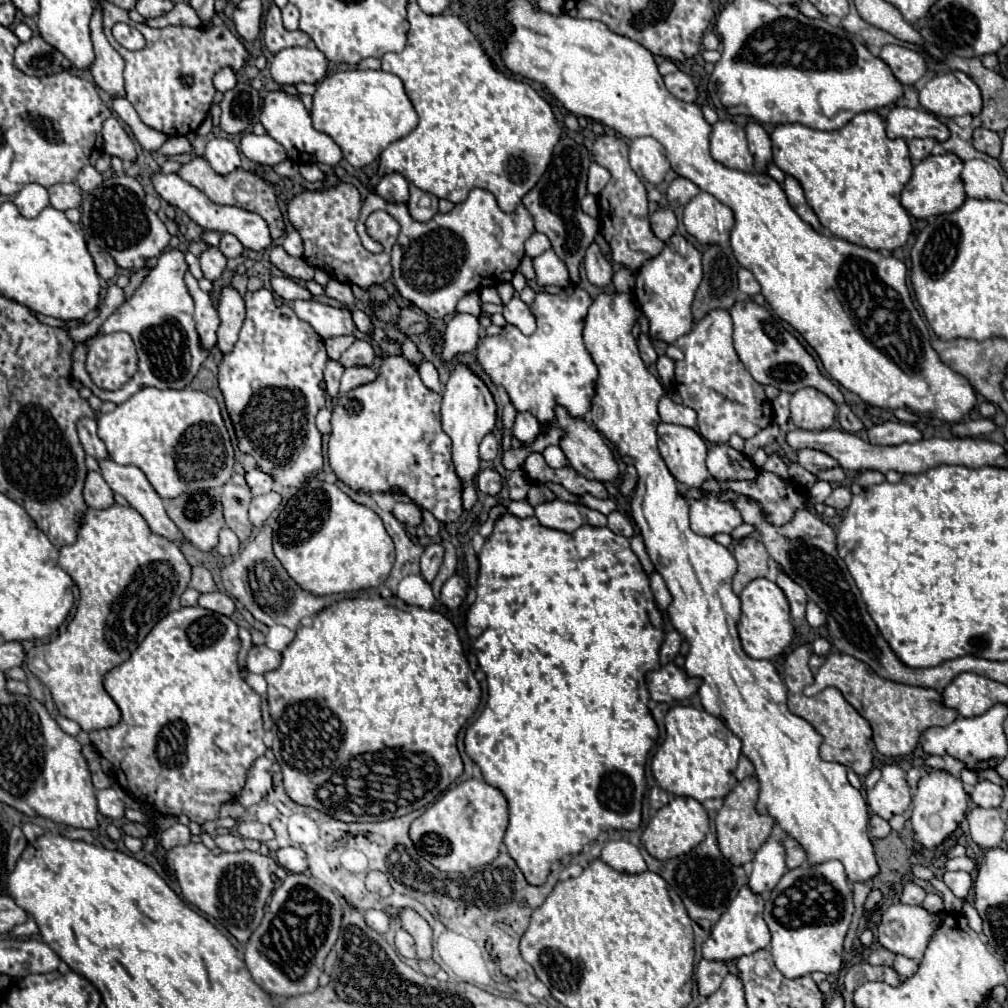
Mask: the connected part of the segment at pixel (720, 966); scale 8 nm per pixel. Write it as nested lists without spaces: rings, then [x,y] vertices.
[[[701,960],[697,966],[697,986],[701,996],[711,996],[719,986],[721,980],[727,976],[727,964],[725,962],[715,962],[715,960]]]

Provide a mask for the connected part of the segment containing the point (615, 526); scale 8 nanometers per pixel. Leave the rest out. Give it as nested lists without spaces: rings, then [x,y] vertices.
[[[611,512],[607,518],[609,518],[607,528],[609,528],[609,530],[613,530],[615,534],[621,534],[621,536],[625,536],[625,538],[631,538],[631,536],[635,534],[631,520],[629,520],[629,518],[625,518],[623,514],[619,514],[619,512]]]

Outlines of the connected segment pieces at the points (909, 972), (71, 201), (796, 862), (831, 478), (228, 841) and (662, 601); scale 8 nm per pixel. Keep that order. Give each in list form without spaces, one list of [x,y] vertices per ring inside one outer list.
[[[897,956],[893,968],[897,970],[897,974],[899,974],[901,978],[909,978],[909,976],[913,976],[913,974],[917,972],[917,962],[915,962],[915,960],[909,960],[909,958],[905,958],[905,956]]]
[[[75,182],[51,186],[49,196],[51,196],[51,206],[55,210],[79,208],[79,204],[81,204],[81,190],[79,190],[79,186]]]
[[[791,836],[785,838],[785,850],[787,850],[787,868],[797,868],[807,860],[803,846],[797,840],[793,840]]]
[[[837,466],[837,468],[831,468],[831,470],[825,470],[825,472],[817,474],[817,478],[827,480],[827,482],[841,482],[845,478],[845,472],[843,472],[843,468]]]
[[[227,834],[227,836],[217,836],[215,838],[215,844],[223,850],[223,852],[237,852],[241,848],[249,848],[249,850],[259,850],[261,842],[257,840],[245,840],[245,838],[239,838],[235,834]]]
[[[659,572],[651,574],[651,590],[655,594],[655,600],[657,600],[659,608],[665,610],[671,604],[671,594],[669,594],[669,590],[667,590],[667,586],[665,586],[665,582],[663,582]]]

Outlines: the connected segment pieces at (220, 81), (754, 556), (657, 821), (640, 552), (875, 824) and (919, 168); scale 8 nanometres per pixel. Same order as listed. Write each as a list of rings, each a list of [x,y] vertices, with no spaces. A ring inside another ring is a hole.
[[[223,68],[221,72],[217,72],[213,82],[215,82],[215,88],[219,92],[227,92],[227,90],[231,90],[237,84],[237,78],[235,78],[235,72],[231,68]]]
[[[753,536],[737,540],[733,546],[735,546],[733,556],[737,560],[737,572],[733,576],[733,592],[739,594],[751,580],[767,574],[769,554],[765,546]]]
[[[677,796],[653,816],[653,820],[649,822],[649,826],[645,828],[645,832],[641,836],[641,844],[653,858],[671,860],[671,858],[677,858],[681,854],[693,850],[699,842],[705,840],[707,832],[709,832],[709,818],[707,818],[705,808],[693,798]]]
[[[635,534],[635,536],[631,538],[631,548],[633,548],[633,552],[637,552],[637,556],[639,556],[643,568],[647,570],[647,574],[651,574],[651,572],[653,572],[653,564],[651,564],[651,560],[649,560],[647,552],[645,552],[645,544],[643,544],[641,534]]]
[[[873,814],[871,820],[869,820],[869,828],[871,828],[871,836],[873,838],[885,838],[889,832],[891,832],[891,826],[885,818]]]
[[[955,154],[927,156],[913,168],[911,180],[905,184],[901,194],[901,206],[915,218],[927,218],[935,214],[947,214],[957,210],[965,202],[965,190],[961,182],[963,162]]]

